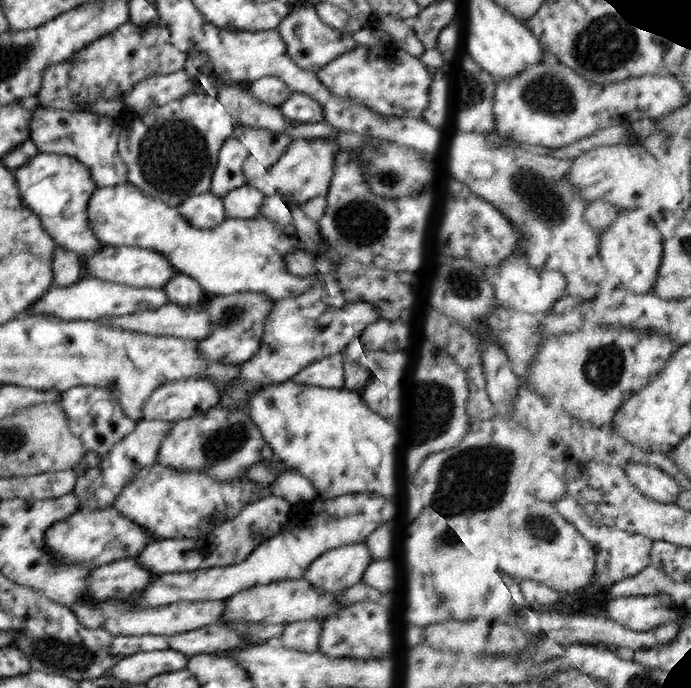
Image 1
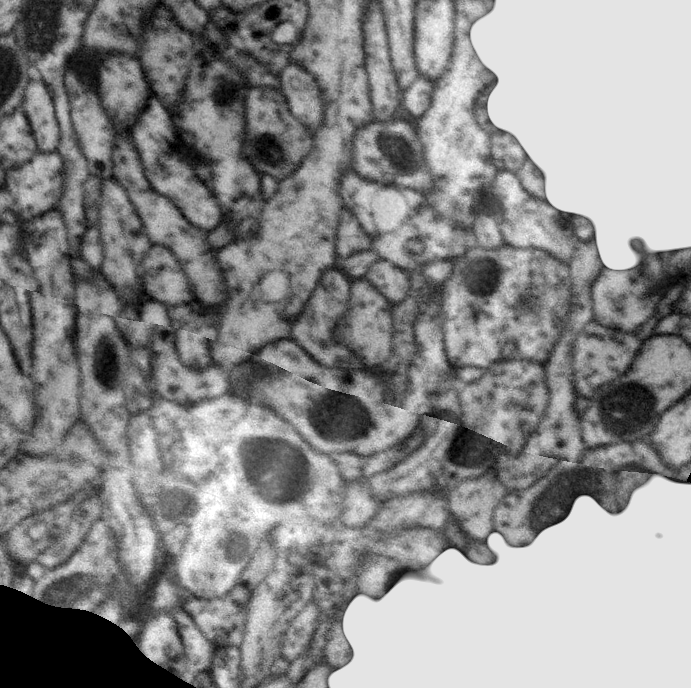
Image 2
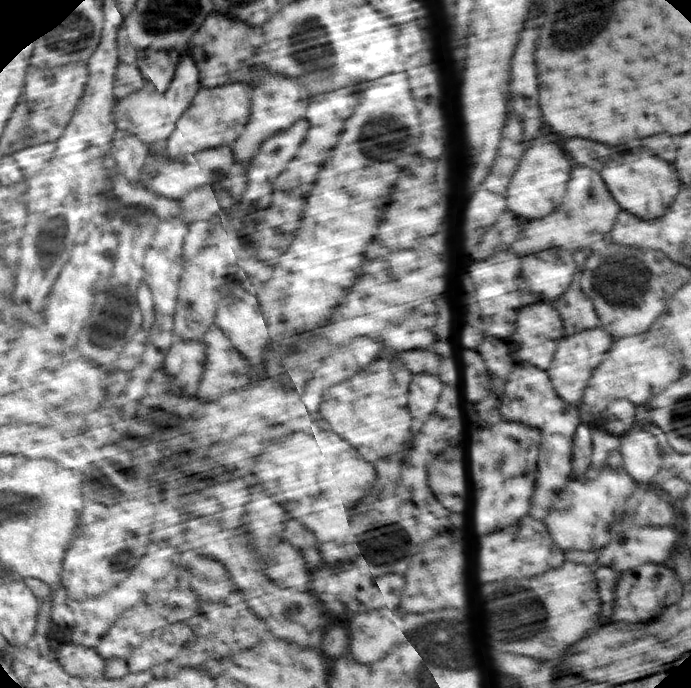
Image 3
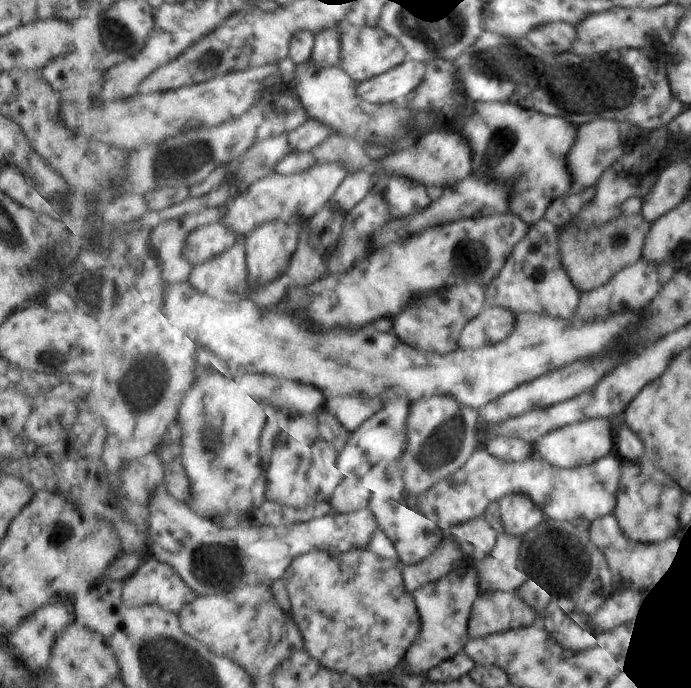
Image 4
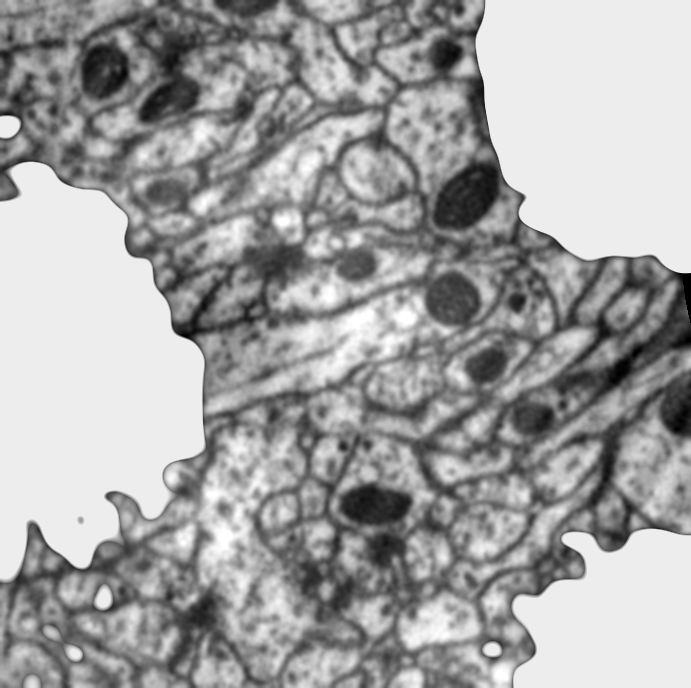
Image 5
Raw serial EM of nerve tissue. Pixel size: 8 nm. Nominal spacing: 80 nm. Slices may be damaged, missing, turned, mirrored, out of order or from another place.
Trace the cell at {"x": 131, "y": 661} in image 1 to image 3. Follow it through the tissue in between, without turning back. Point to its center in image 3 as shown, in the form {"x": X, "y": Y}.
{"x": 178, "y": 99}

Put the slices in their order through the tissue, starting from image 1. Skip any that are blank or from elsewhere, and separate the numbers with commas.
1, 2, 4, 3, 5

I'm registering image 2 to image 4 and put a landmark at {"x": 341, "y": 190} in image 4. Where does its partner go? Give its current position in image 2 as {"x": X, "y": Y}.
{"x": 134, "y": 197}

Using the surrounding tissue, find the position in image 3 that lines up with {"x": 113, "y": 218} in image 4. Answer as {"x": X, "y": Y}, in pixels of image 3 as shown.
{"x": 105, "y": 412}

